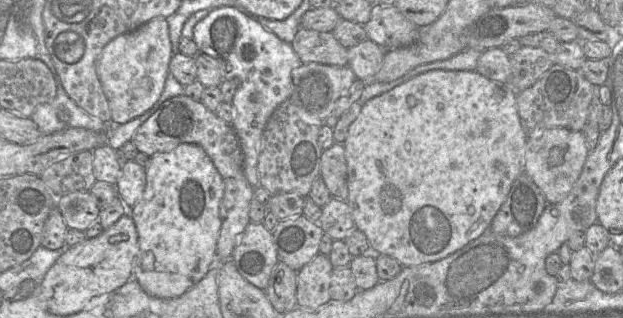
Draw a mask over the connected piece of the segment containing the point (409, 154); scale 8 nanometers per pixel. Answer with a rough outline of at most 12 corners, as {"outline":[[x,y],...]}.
{"outline":[[432,70],[344,144],[374,254],[438,261],[524,172],[517,95]]}

